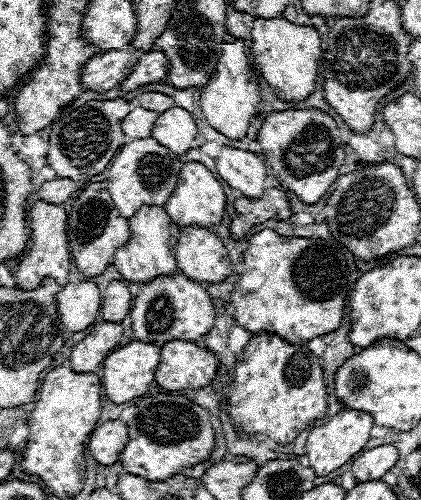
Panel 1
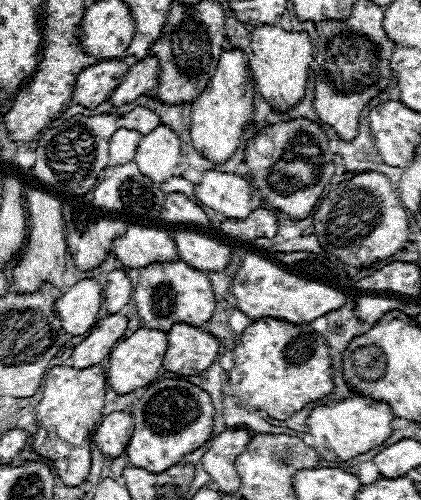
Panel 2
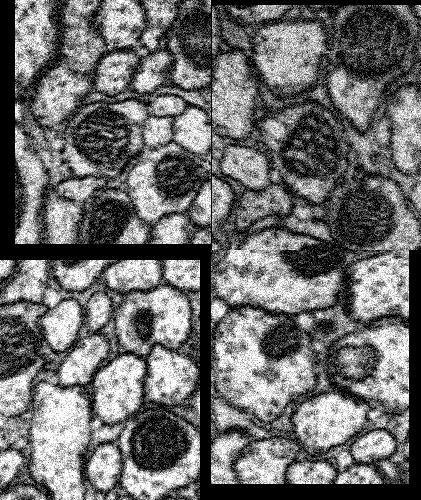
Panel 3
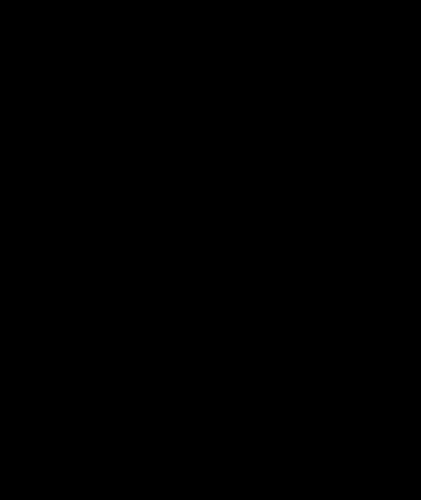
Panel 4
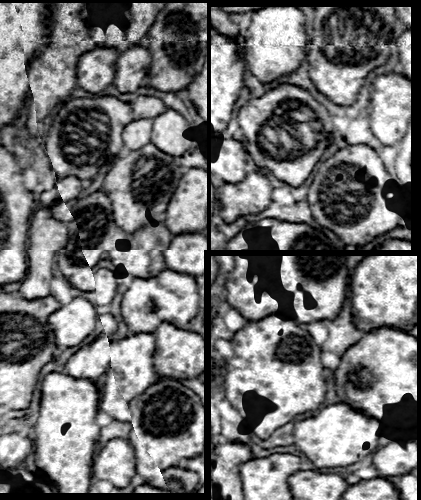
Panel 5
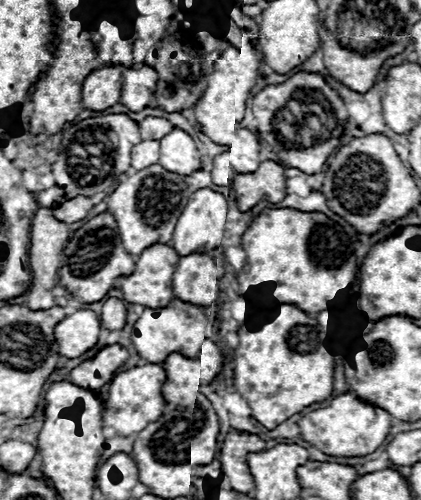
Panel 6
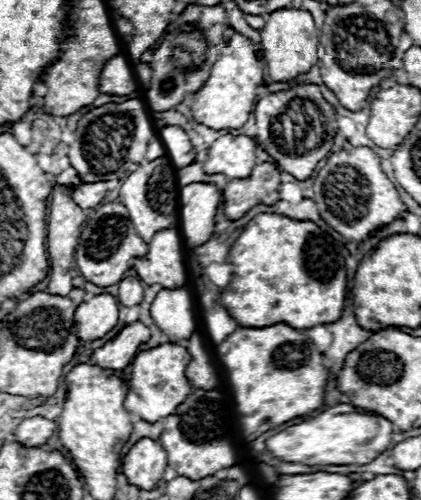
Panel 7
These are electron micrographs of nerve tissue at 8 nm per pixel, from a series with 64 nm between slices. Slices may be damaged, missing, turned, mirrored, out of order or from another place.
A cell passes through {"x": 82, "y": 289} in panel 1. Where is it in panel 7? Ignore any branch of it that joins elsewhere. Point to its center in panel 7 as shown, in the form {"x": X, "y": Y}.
{"x": 95, "y": 319}

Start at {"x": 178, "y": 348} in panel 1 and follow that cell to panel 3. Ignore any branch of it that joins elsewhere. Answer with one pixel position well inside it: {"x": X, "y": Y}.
{"x": 169, "y": 378}

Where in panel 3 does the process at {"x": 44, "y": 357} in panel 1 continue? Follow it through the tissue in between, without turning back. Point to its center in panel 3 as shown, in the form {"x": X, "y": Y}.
{"x": 1, "y": 350}

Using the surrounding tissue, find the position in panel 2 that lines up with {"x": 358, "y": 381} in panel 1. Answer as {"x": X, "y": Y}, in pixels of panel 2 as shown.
{"x": 368, "y": 363}

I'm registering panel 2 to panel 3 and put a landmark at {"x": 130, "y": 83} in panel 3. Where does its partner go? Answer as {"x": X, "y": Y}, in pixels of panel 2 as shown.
{"x": 110, "y": 96}

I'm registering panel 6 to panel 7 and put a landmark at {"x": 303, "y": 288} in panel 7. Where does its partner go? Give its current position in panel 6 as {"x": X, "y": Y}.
{"x": 311, "y": 272}

